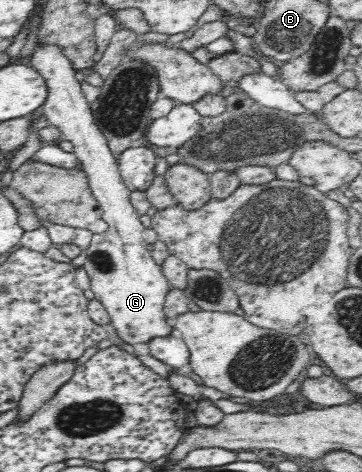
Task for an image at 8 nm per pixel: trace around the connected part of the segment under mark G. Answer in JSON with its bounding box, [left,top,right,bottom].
[26,43,173,346]

